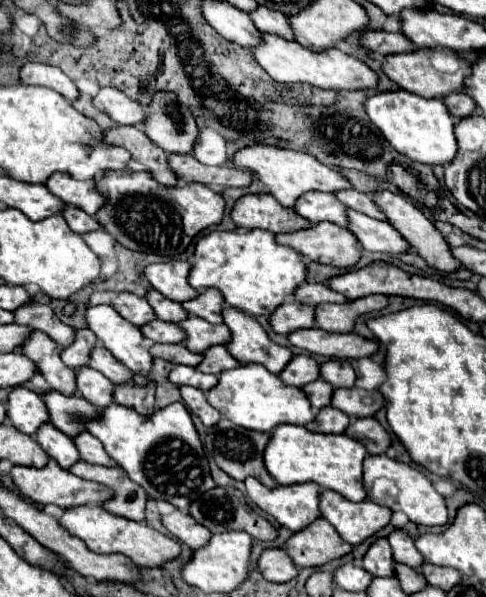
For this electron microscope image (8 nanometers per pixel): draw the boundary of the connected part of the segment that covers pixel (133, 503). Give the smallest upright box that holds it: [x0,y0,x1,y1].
[70,460,146,520]

